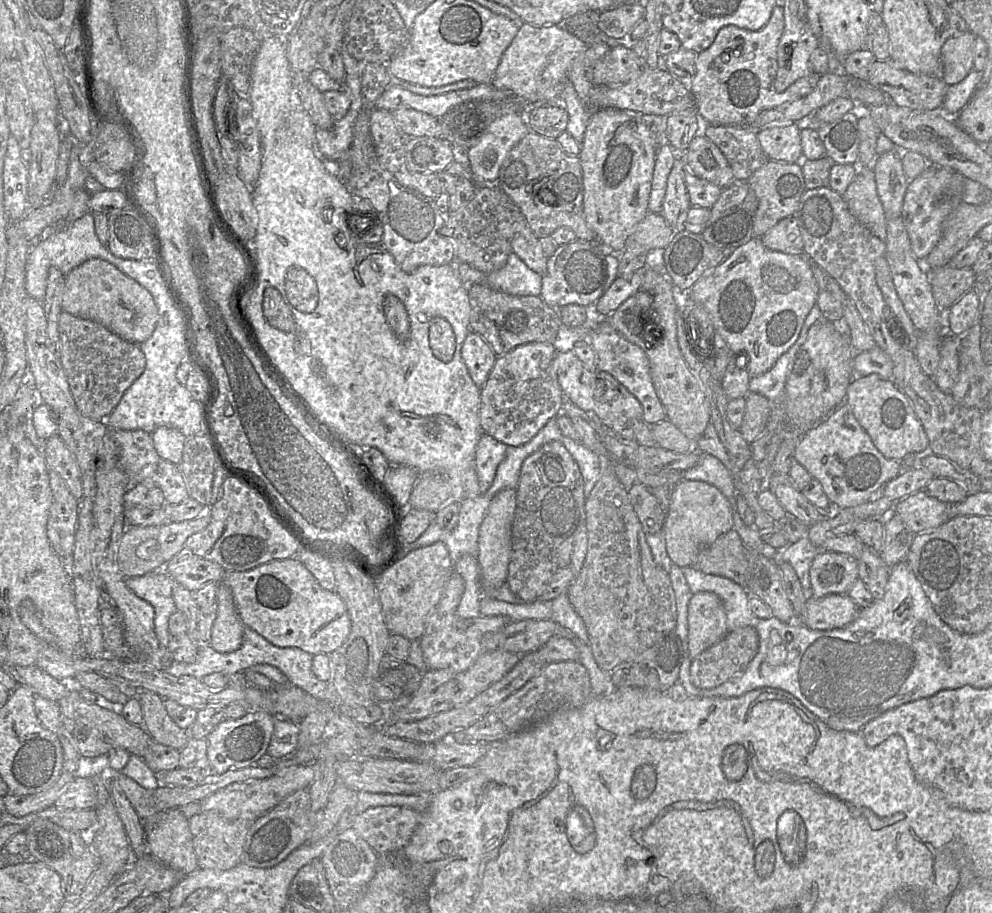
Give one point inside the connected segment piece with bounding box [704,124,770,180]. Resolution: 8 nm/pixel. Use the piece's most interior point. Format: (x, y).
(739, 144)

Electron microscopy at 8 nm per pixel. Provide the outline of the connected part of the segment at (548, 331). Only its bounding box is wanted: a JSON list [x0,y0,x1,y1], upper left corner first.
[467,283,562,357]

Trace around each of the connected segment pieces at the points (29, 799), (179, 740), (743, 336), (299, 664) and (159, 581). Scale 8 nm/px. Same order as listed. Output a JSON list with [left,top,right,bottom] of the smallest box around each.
[[3,771,75,817],[132,690,190,750],[688,237,818,377],[167,628,341,708],[126,570,177,647]]

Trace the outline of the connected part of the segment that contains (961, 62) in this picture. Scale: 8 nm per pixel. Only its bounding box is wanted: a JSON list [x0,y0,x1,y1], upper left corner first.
[942,31,976,86]

